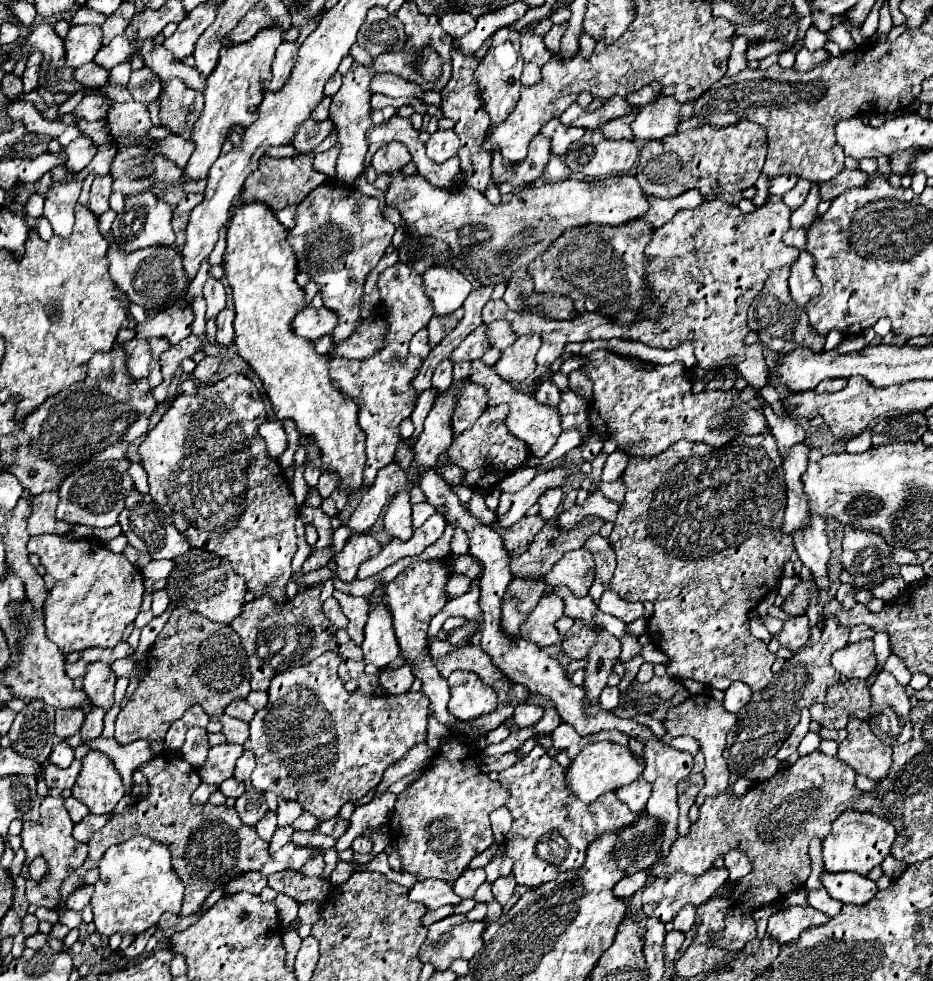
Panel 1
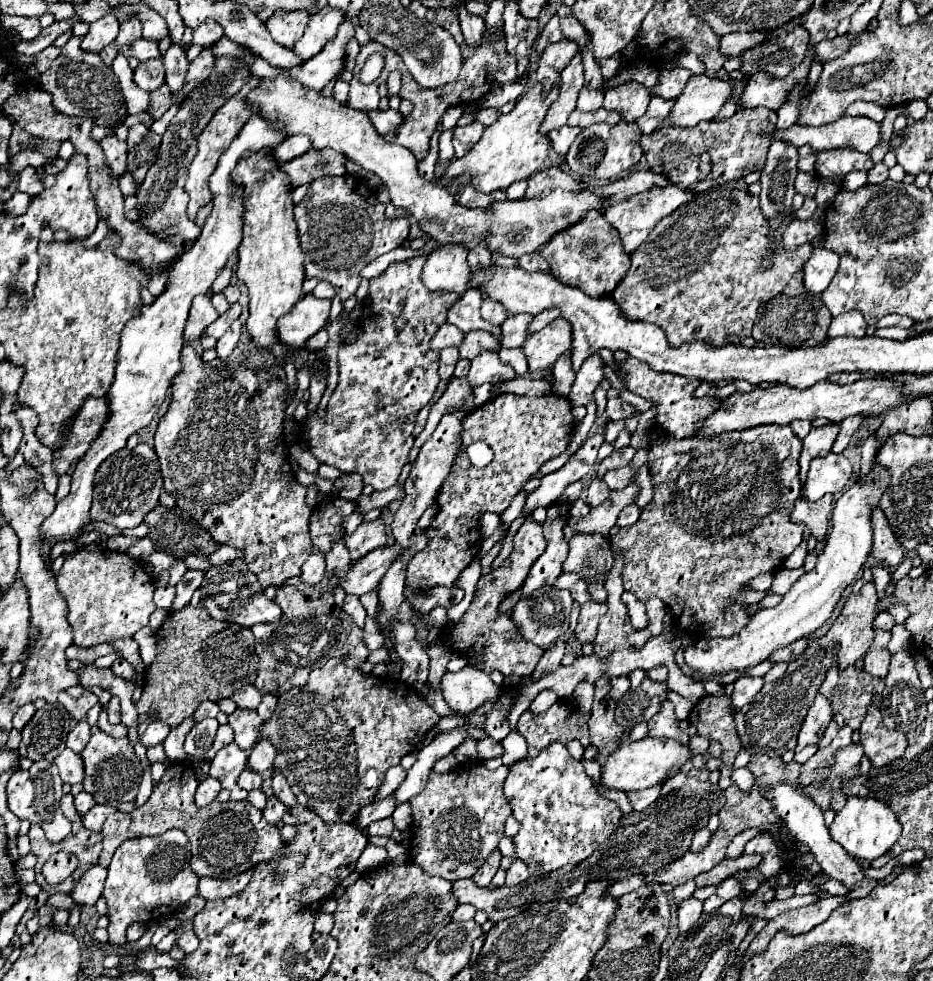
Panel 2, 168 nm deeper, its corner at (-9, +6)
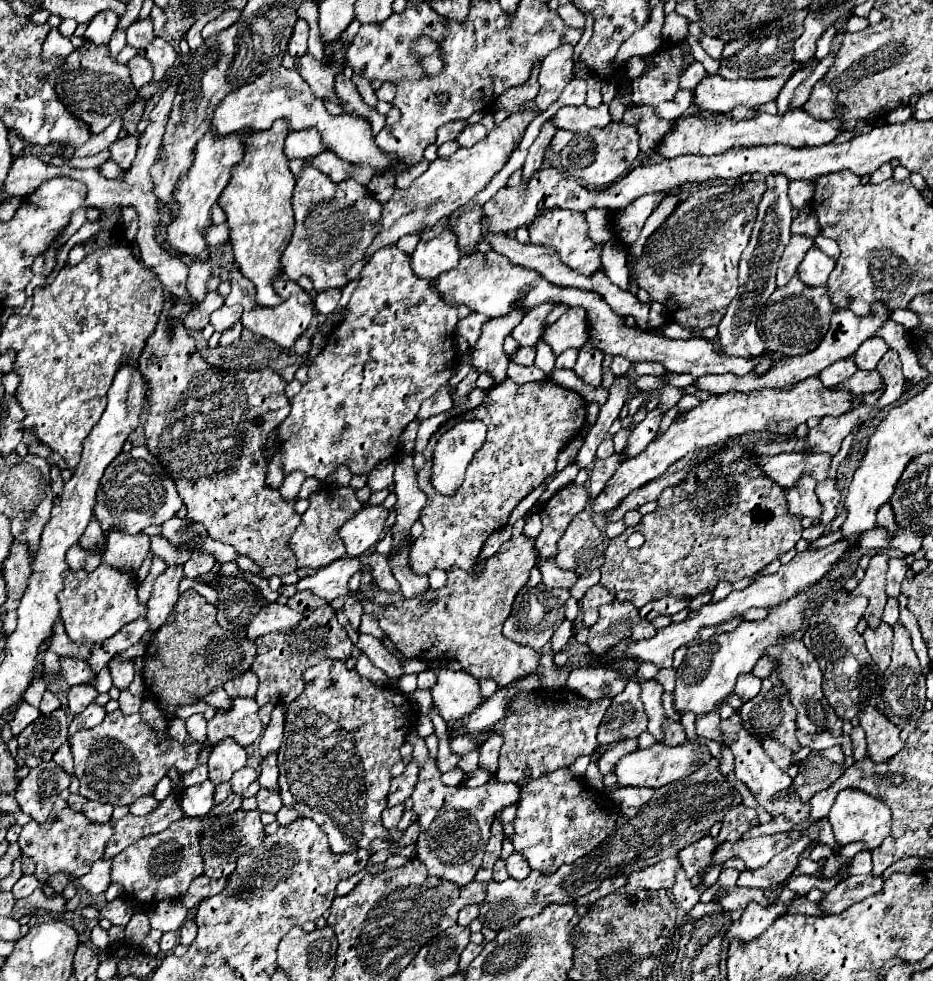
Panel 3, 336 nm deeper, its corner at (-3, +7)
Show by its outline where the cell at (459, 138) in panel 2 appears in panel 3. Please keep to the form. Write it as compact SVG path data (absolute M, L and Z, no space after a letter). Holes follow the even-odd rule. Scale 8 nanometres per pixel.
M468 123L468 125L460 131L460 135L456 137L456 143L458 143L460 147L472 147L472 145L478 143L480 139L484 139L484 135L486 135L486 129L484 129L480 123Z

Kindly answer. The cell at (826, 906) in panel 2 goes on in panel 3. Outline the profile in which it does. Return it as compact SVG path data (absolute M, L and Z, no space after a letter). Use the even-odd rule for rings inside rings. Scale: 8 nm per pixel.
M854 875L838 883L838 887L834 887L832 891L824 893L824 897L816 905L822 907L824 915L834 915L834 913L842 913L856 901L862 901L864 897L874 895L878 891L882 891L882 877Z

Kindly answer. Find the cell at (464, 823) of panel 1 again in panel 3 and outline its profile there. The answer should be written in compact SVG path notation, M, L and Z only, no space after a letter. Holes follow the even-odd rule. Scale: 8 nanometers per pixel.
M416 731L408 735L408 741L413 747L412 759L420 761L420 777L412 791L412 811L418 815L420 825L416 859L420 859L434 877L452 881L456 885L466 885L480 869L490 839L492 821L504 807L518 803L518 785L490 779L486 785L474 789L466 785L446 787L440 781L440 769L436 760L430 757L426 741L420 739Z

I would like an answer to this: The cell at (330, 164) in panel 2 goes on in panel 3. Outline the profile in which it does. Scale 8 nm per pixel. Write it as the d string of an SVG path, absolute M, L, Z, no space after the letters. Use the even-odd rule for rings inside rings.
M324 151L324 153L320 153L320 155L312 157L312 159L306 159L306 163L312 165L312 167L316 167L316 169L320 169L320 171L326 173L328 177L332 177L334 183L344 181L344 179L348 177L348 169L350 169L350 163L348 163L348 161L338 159L338 157L336 157L334 153L330 153L330 151Z

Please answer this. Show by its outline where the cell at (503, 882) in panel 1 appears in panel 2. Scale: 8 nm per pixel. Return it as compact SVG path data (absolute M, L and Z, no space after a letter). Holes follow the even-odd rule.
M514 858L512 866L508 868L508 874L506 874L506 886L516 886L516 884L522 884L526 878L530 876L526 864L518 858Z

